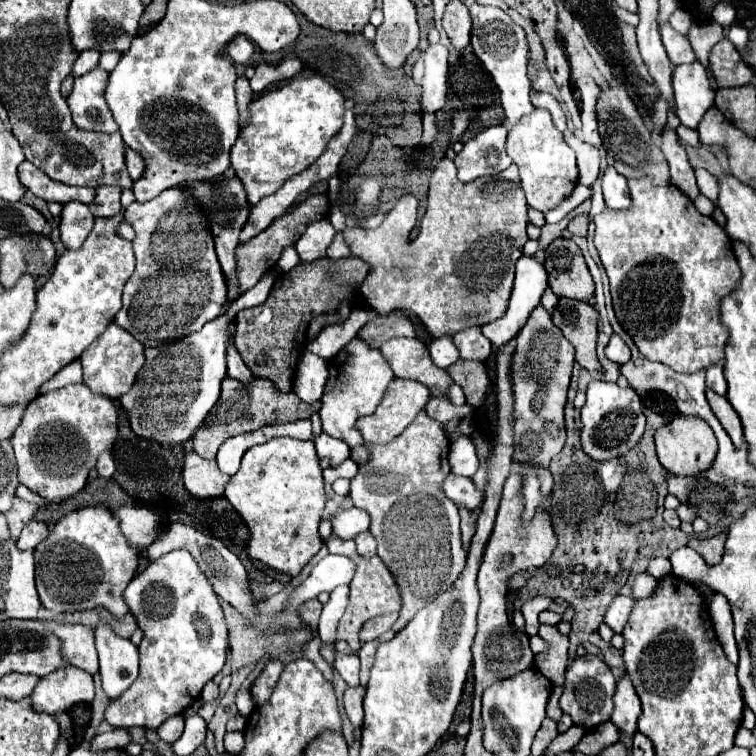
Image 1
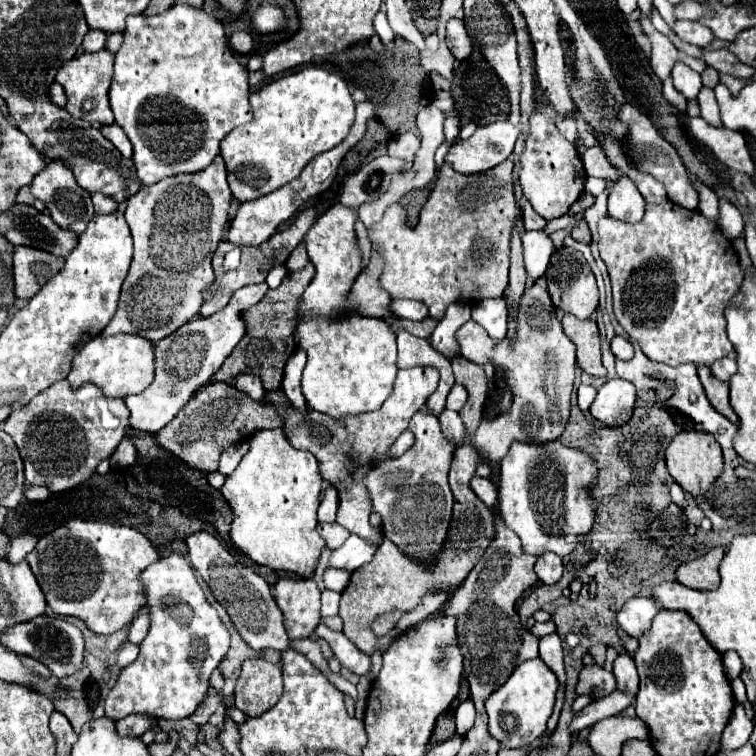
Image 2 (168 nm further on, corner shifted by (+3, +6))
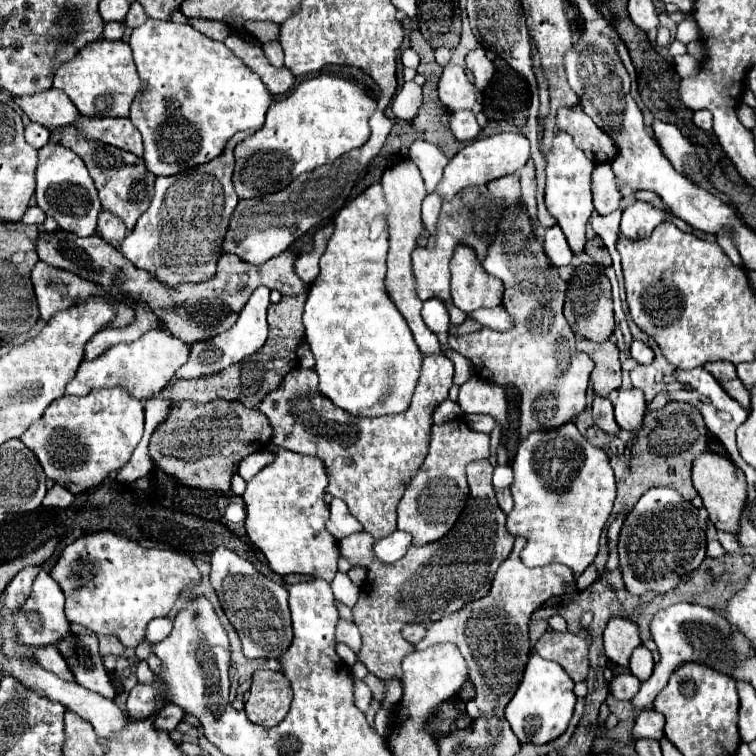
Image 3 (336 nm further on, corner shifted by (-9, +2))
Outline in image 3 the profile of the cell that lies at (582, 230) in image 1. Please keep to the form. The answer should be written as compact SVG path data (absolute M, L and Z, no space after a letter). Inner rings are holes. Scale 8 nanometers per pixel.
M596 235L594 239L588 239L586 241L586 247L584 247L584 251L596 261L596 263L602 263L602 265L610 265L612 261L610 261L610 255L608 255L608 251L606 251L606 247L604 247L604 243L602 243L602 239Z

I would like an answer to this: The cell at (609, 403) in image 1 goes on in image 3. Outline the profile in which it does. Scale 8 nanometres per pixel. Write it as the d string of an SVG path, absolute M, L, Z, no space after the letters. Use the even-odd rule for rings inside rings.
M640 389L618 391L618 397L614 401L614 417L622 429L630 429L630 431L638 429L644 419L644 409L646 409L646 401Z

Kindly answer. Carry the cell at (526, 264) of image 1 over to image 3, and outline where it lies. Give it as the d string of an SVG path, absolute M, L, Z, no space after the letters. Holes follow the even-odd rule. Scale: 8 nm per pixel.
M558 225L546 229L546 233L544 233L544 253L554 267L570 265L574 253L572 253L568 241L564 241L564 233Z

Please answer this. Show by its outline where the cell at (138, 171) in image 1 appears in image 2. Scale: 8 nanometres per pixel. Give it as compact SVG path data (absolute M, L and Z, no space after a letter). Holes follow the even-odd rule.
M118 123L102 125L100 131L102 131L102 135L104 135L124 157L128 157L128 159L132 157L132 143L130 143L130 139L126 137L124 129L122 129Z

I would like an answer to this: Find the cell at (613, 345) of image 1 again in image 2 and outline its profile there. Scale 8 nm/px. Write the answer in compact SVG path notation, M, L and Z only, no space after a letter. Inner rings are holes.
M616 335L616 337L612 339L612 351L614 351L614 355L616 355L618 359L624 359L624 361L628 361L628 359L634 357L634 347L632 347L632 343L630 343L628 339L620 337L620 335Z

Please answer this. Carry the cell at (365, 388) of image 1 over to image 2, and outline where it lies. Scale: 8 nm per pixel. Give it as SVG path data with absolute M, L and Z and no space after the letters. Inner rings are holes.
M336 203L318 217L304 237L316 273L304 297L300 297L298 325L294 331L296 343L308 355L302 373L302 393L312 409L328 413L334 419L380 409L390 397L398 373L396 333L388 323L384 319L346 311L348 295L362 271L362 251L358 249L354 229L356 219L356 209Z

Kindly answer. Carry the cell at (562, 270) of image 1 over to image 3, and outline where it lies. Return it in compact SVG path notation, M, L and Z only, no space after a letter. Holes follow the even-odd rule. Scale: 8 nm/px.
M592 265L578 267L566 289L566 301L564 301L564 315L572 327L572 331L580 337L586 337L590 341L606 341L612 335L614 329L614 313L612 313L612 291L610 291L610 279L600 273L600 269Z

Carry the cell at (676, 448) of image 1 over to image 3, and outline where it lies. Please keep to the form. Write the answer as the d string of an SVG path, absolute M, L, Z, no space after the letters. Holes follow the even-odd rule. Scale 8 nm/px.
M704 451L692 463L692 483L698 491L698 495L702 497L704 507L710 515L710 521L716 525L716 529L736 533L740 513L742 513L742 507L746 501L746 477L744 477L744 473L728 457L712 453L712 451Z

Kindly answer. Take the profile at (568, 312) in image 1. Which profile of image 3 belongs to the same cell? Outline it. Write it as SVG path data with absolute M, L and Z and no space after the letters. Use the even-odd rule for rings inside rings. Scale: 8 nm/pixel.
M586 337L576 341L578 351L584 351L592 357L594 371L592 371L592 387L598 395L606 397L610 391L618 389L620 379L620 359L618 359L618 347L612 341L604 341L596 345L594 341L588 341Z

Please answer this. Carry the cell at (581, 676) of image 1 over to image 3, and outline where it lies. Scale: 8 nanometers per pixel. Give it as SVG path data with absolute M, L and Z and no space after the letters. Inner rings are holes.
M632 673L616 675L610 681L610 695L616 699L630 699L636 695L638 689L640 689L640 681L636 677L632 677Z

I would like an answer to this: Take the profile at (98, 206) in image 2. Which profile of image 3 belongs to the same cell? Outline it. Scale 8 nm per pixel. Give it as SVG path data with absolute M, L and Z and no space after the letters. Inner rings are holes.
M104 209L100 213L96 233L102 235L102 239L106 239L110 245L120 245L122 239L126 237L126 225L120 221L120 217L116 217L114 213L108 213Z

